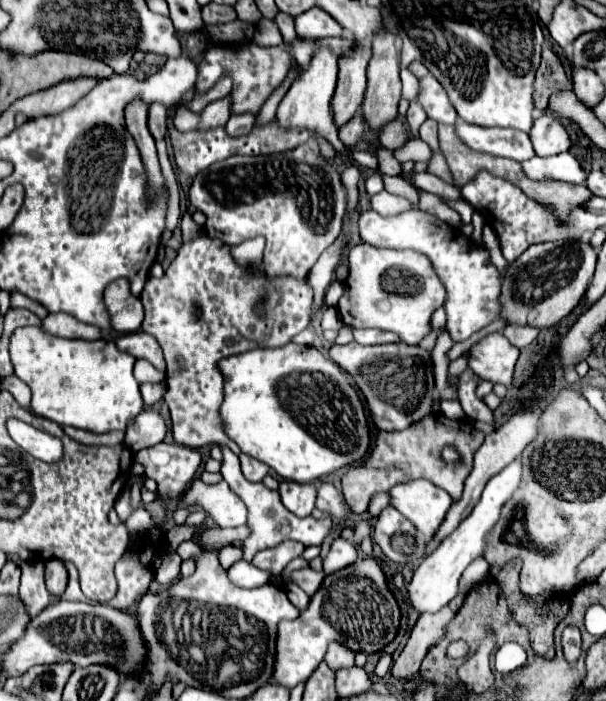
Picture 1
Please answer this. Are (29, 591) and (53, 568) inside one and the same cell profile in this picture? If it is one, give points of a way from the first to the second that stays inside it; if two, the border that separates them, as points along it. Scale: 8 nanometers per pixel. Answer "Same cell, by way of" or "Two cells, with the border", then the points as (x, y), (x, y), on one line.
Two cells, with the border (44, 562), (45, 587), (46, 590), (49, 591), (51, 597), (53, 597), (54, 600)

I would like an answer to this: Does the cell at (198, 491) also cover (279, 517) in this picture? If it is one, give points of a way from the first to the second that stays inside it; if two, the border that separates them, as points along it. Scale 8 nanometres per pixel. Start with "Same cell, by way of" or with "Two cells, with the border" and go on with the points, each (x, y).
Two cells, with the border (223, 480), (229, 484), (231, 491), (236, 493), (247, 506), (246, 526)

